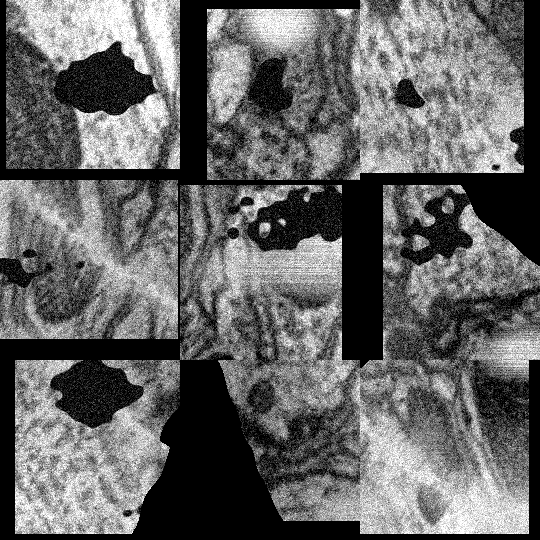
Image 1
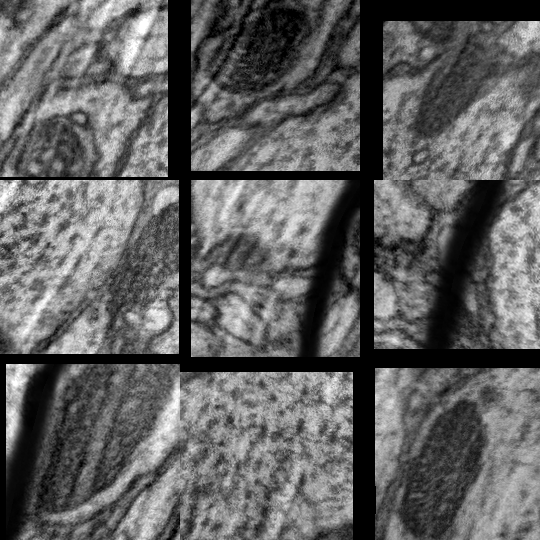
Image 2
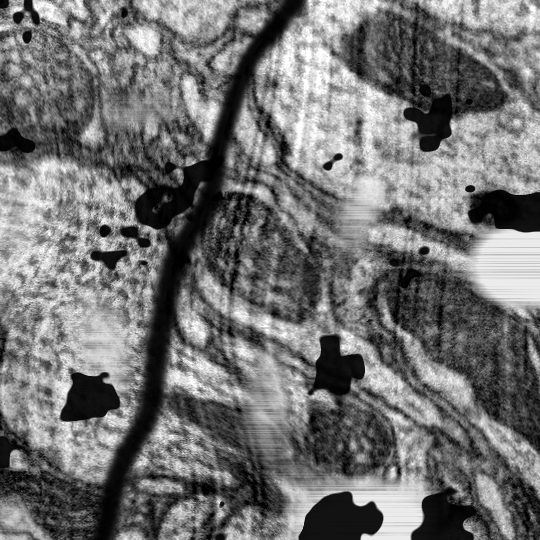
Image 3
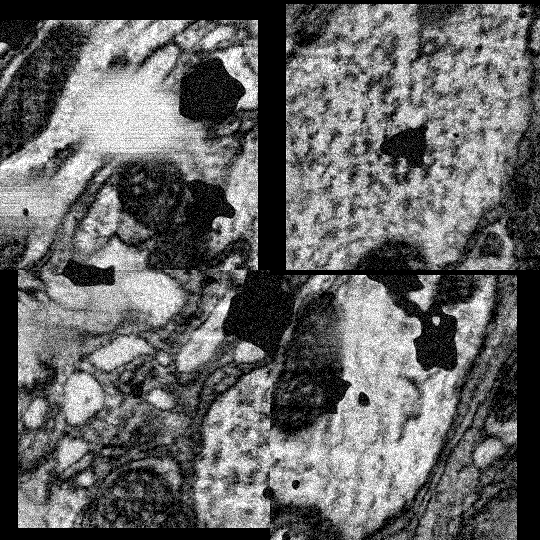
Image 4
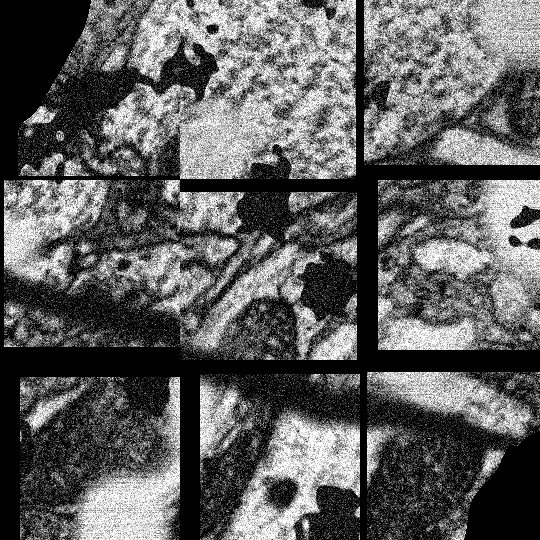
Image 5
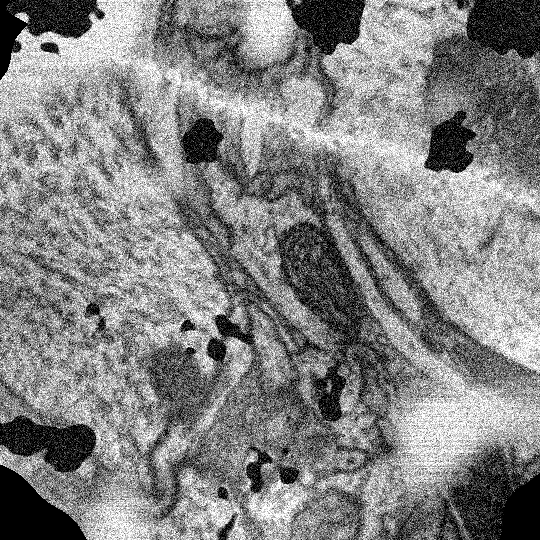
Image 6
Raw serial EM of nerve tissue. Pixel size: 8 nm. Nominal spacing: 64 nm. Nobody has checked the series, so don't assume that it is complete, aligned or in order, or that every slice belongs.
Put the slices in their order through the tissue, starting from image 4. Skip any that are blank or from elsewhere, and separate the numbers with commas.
4, 2, 3, 1, 5, 6

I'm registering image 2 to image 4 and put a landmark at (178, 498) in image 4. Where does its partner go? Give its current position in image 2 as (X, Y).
(481, 322)

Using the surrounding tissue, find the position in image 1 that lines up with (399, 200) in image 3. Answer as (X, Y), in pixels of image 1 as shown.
(128, 37)

